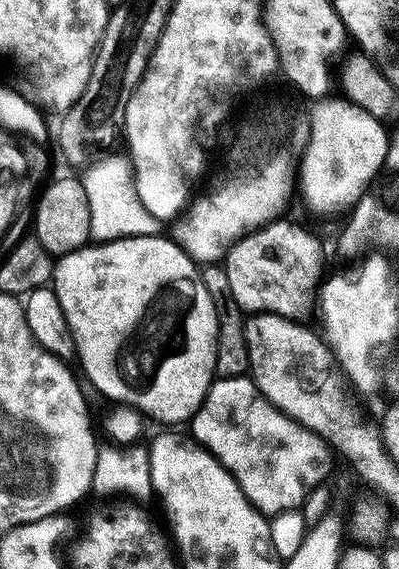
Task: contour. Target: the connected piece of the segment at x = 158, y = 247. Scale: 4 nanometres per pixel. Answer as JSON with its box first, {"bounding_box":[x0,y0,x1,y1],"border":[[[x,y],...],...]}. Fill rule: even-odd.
{"bounding_box":[52,234,218,423],"border":[[[145,234],[139,238],[115,238],[113,242],[98,242],[87,244],[70,254],[63,254],[55,261],[54,277],[52,279],[52,294],[59,298],[60,308],[66,318],[66,326],[71,340],[74,341],[76,359],[82,365],[86,378],[106,398],[111,398],[114,404],[125,404],[134,410],[145,413],[158,422],[182,422],[189,423],[200,404],[205,400],[210,390],[210,384],[216,375],[216,348],[218,347],[218,317],[216,308],[212,304],[212,296],[208,296],[208,288],[204,288],[199,267],[193,258],[187,256],[182,247],[174,241],[173,237],[162,238],[158,234]]]}

